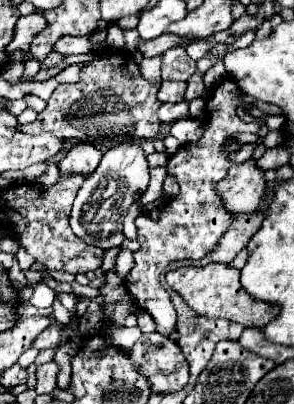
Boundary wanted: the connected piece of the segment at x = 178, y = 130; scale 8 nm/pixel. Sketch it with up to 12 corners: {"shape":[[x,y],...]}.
{"shape":[[190,117],[172,125],[172,135],[182,143],[198,141],[204,125]]}

